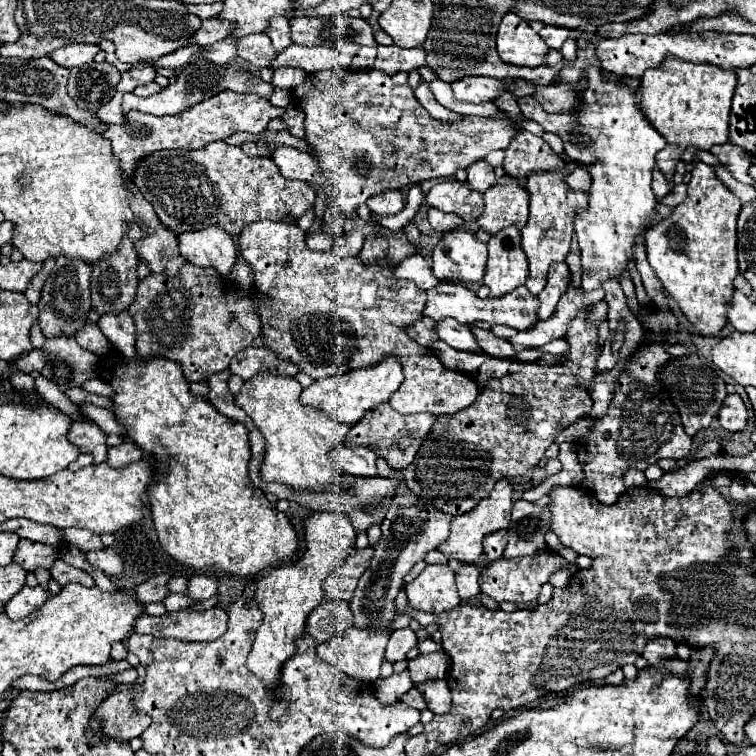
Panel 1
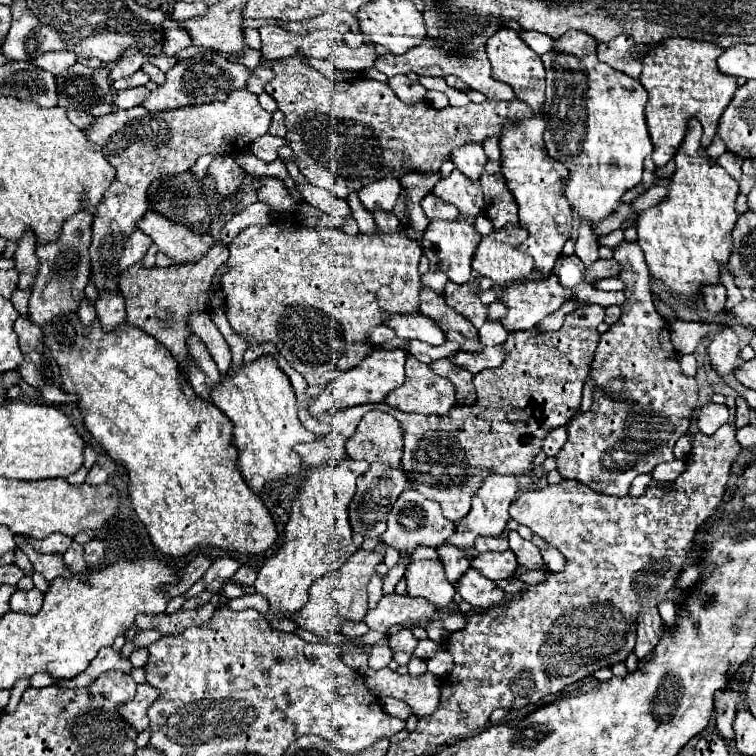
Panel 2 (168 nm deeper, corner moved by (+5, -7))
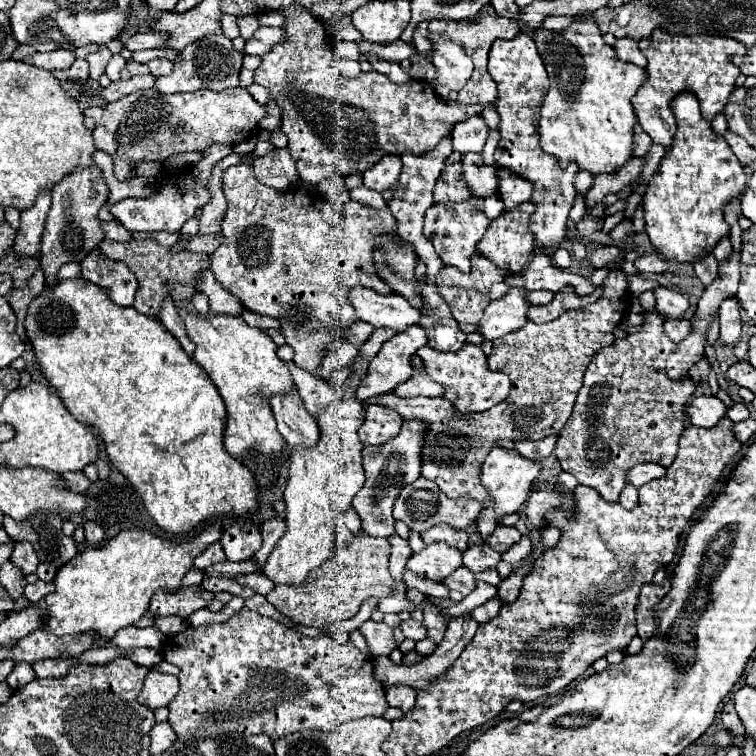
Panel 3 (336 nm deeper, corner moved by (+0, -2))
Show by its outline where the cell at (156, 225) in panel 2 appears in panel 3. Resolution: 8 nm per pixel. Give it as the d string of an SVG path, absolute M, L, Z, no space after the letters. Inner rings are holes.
M211 145L205 149L205 157L191 167L191 171L197 173L197 181L193 183L189 179L189 169L187 171L175 171L169 173L167 177L167 185L157 191L153 197L147 199L123 199L117 201L111 207L111 213L129 229L129 231L167 231L167 233L177 233L181 231L181 227L188 219L192 218L198 208L204 206L209 202L209 191L207 191L207 179L211 175L211 169L217 161L221 161L225 155L231 153L229 145ZM185 207L185 209L183 209Z

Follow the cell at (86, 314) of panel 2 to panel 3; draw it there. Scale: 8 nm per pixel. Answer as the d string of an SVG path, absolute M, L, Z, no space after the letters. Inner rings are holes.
M71 262L63 265L57 273L59 280L72 279L81 276L81 268L78 263Z

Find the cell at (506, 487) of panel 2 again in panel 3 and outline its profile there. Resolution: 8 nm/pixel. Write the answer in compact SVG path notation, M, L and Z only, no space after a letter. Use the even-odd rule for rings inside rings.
M495 447L483 467L481 467L481 483L483 487L487 489L491 501L493 501L493 513L495 513L495 519L497 523L503 521L503 517L507 515L513 515L521 509L521 505L527 501L529 493L531 493L531 485L533 481L537 479L541 467L537 461L531 461L531 459L525 459L521 457L517 451L509 451L509 449L501 449L501 447Z

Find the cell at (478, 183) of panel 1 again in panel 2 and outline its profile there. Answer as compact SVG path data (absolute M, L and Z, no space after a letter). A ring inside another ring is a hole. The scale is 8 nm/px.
M470 142L470 144L464 144L464 146L460 146L460 148L454 148L450 158L452 158L454 166L456 166L464 176L468 176L470 180L478 180L480 174L484 172L486 154L484 154L484 150L482 150L482 144Z

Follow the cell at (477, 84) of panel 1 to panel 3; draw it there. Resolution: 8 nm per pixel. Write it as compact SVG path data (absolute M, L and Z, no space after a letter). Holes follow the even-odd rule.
M431 35L429 39L433 43L433 65L437 67L437 85L445 85L451 91L459 91L471 77L473 63L463 53L461 43L451 41L441 35Z

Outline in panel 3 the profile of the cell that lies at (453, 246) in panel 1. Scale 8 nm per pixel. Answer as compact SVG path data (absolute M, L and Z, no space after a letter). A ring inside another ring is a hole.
M467 201L433 203L425 213L425 227L423 227L423 235L433 243L441 261L445 265L457 267L461 273L471 271L469 261L471 261L471 255L475 253L475 245L479 243L479 239L485 235L487 227L489 227L485 213L481 209L477 211L475 207L469 207Z

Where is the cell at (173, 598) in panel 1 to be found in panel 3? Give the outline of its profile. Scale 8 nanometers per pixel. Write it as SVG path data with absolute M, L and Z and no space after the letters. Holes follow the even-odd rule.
M207 577L207 579L203 579L201 589L213 591L213 593L217 593L217 591L229 591L231 595L239 595L243 599L247 599L247 597L251 597L255 593L253 589L239 585L235 579L225 579L225 577Z

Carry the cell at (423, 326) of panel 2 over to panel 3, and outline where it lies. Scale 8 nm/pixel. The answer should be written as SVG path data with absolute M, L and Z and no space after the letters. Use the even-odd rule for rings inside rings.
M353 287L349 293L351 305L361 321L373 327L391 327L395 331L405 331L411 325L419 325L421 311L409 305L409 301L397 293L379 295L367 287Z

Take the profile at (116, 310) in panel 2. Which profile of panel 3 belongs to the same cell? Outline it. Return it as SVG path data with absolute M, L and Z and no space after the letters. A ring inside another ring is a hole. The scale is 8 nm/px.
M95 249L81 261L81 273L83 279L91 281L93 285L99 285L101 289L107 289L109 299L117 305L133 305L137 281L135 275L125 267L125 263L111 261L105 255L99 255L99 251Z

